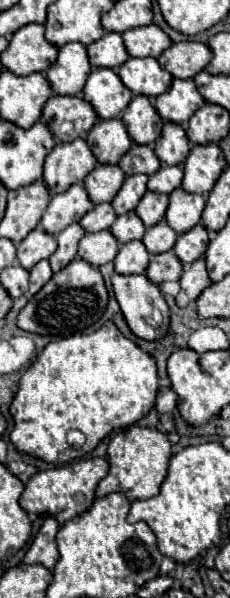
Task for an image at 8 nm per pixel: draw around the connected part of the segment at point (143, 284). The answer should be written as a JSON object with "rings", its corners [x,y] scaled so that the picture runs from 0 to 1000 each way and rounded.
{"rings":[[[496,460],[487,480],[496,480],[496,493],[522,507],[522,517],[548,530],[548,540],[591,564],[661,570],[722,557],[730,540],[739,540],[739,523],[730,523],[730,510],[713,503],[713,493],[696,490],[687,477],[670,477],[635,460]]]}

